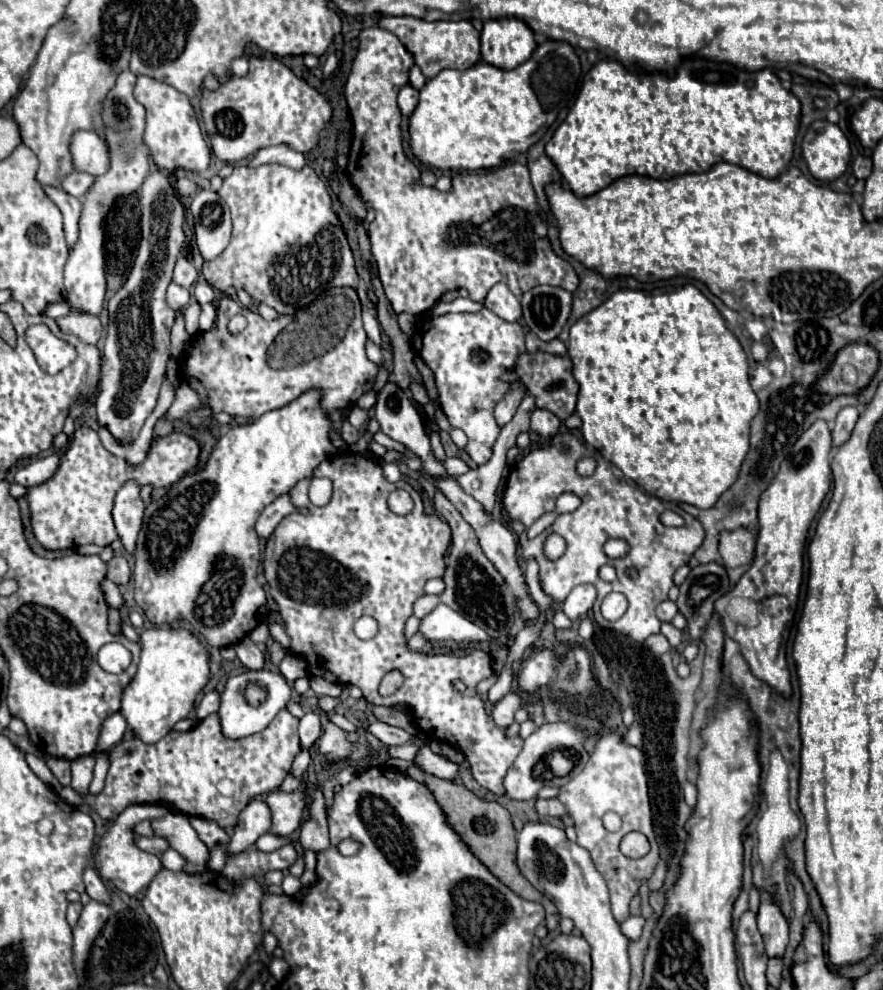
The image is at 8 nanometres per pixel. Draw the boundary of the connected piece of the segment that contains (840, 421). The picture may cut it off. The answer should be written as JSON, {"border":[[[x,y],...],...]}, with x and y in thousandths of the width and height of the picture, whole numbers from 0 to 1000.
{"border":[[[955,411],[948,417],[946,429],[943,429],[943,449],[946,452],[955,449],[964,441],[964,435],[966,435],[971,423],[973,423],[973,415],[968,411]]]}

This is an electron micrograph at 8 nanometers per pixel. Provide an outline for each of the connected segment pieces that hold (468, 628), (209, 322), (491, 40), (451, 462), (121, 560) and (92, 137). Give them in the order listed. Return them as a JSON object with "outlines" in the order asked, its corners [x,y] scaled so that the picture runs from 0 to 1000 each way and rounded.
{"outlines":[[[[495,611],[486,621],[481,621],[475,629],[475,639],[488,647],[518,647],[518,649],[549,649],[554,647],[552,639],[542,635],[538,629],[524,625],[506,611]]],[[[239,306],[230,308],[230,314],[228,314],[228,320],[225,320],[225,332],[228,334],[237,334],[243,326],[243,310]]],[[[556,19],[545,31],[545,60],[567,68],[583,70],[606,52],[604,31],[588,19]]],[[[506,462],[502,470],[504,470],[508,480],[524,480],[531,476],[531,470],[522,462]]],[[[130,561],[123,569],[121,569],[121,585],[130,587],[133,591],[144,591],[146,583],[148,583],[148,575],[144,571],[144,565],[139,561]]],[[[87,132],[80,140],[80,157],[87,173],[112,179],[123,171],[121,142],[117,142],[108,132]]]]}

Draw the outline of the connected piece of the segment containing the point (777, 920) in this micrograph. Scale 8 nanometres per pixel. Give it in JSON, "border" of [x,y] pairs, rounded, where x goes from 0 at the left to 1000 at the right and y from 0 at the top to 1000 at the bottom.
{"border":[[[871,902],[862,904],[857,934],[860,934],[860,942],[864,944],[869,965],[884,969],[889,965],[889,957],[894,948],[894,934]]]}

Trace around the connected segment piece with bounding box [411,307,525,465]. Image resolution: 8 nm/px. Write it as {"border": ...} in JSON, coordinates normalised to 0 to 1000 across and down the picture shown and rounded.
{"border":[[[554,312],[540,316],[506,316],[488,322],[465,340],[470,357],[493,379],[499,413],[506,419],[511,431],[527,435],[531,447],[529,460],[547,470],[558,458],[558,447],[565,439],[558,413],[576,397],[579,389],[565,381],[583,371],[583,365],[595,357],[595,334],[588,326],[574,326]]]}

